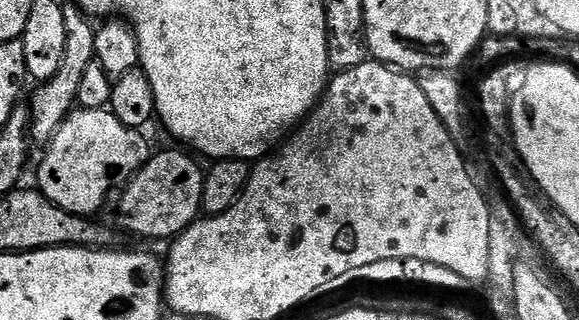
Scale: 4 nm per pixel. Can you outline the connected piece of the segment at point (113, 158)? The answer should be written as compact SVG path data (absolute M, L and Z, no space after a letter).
M78 108L67 116L43 151L47 152L38 168L37 191L68 214L90 218L98 214L94 212L101 213L107 207L110 191L129 184L134 173L150 159L152 149L142 135L139 129L124 126L124 122L107 109Z

